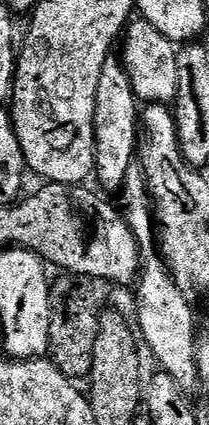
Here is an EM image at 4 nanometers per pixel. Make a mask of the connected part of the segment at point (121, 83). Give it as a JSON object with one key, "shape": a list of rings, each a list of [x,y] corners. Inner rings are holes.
{"shape":[[[110,54],[103,63],[95,94],[95,175],[101,186],[112,192],[123,189],[126,174],[134,166],[138,150],[140,106],[121,57]]]}

